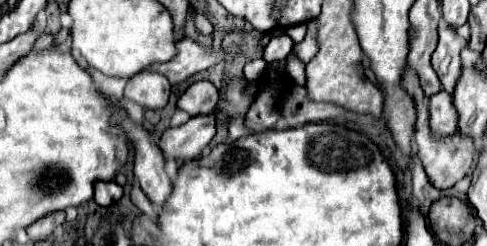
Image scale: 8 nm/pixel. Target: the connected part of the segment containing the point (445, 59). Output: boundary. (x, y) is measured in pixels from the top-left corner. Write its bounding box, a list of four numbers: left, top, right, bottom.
[431,21,465,95]

